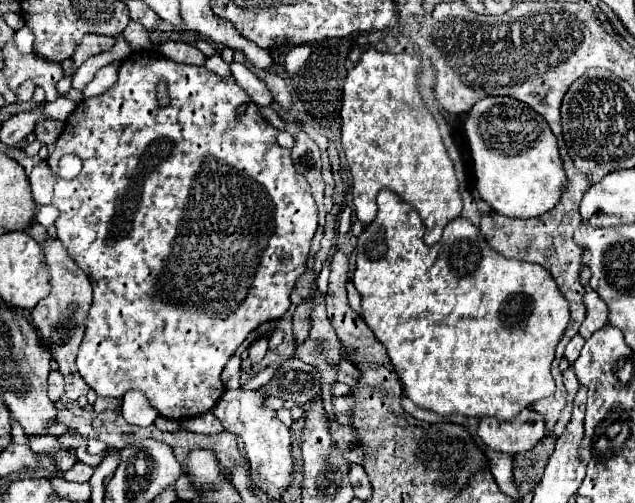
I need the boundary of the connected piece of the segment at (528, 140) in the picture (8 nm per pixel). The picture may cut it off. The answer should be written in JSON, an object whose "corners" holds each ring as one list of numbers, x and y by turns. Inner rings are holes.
{"corners":[[488,96,472,106,472,110,466,116,464,130,474,160,476,192,484,202,488,202,494,208,494,212,510,218,536,218,558,204,568,184,568,178,558,152,558,140,552,134,548,122,536,110,510,96]]}

